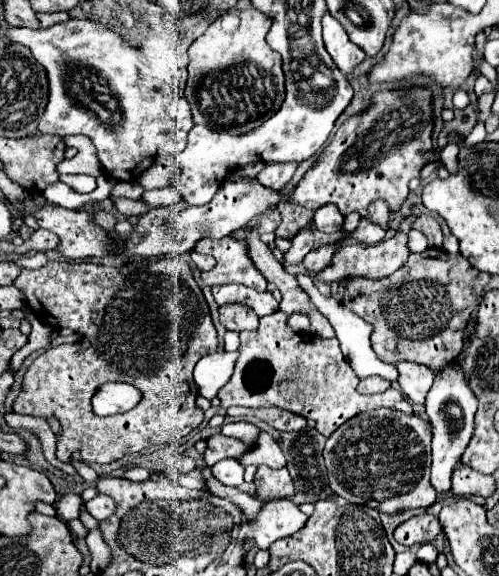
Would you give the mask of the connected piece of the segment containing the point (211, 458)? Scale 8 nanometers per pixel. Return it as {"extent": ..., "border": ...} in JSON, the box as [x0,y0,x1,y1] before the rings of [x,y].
{"extent":[206,435,244,465],"border":[[[212,435],[206,439],[208,441],[208,449],[206,449],[206,463],[214,465],[224,457],[234,457],[238,459],[244,453],[244,445],[236,439],[226,439],[224,435]]]}

